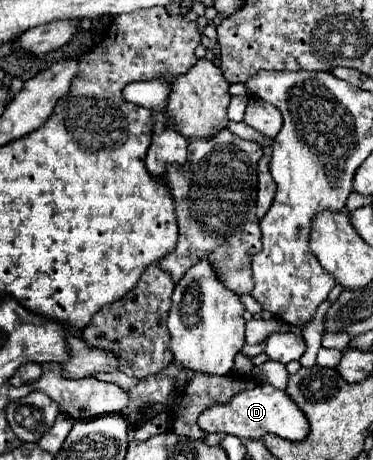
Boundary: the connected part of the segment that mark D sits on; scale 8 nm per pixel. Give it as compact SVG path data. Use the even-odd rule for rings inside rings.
M254 386L250 390L244 390L236 396L232 396L232 402L224 404L214 404L206 412L200 414L198 426L204 432L224 432L224 434L234 434L242 440L246 438L262 438L264 434L276 434L284 440L300 442L308 436L308 420L304 412L286 396L286 392L276 390L272 386Z

